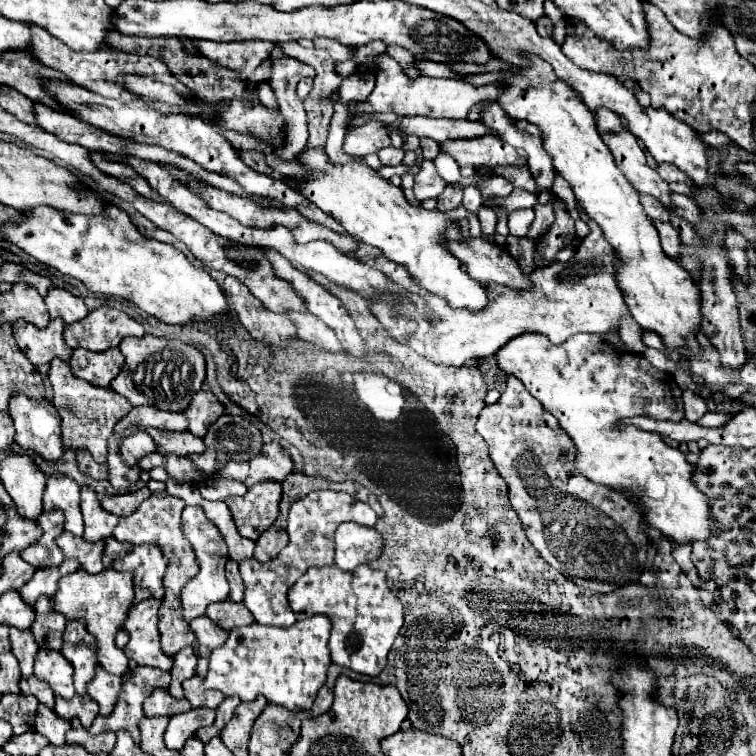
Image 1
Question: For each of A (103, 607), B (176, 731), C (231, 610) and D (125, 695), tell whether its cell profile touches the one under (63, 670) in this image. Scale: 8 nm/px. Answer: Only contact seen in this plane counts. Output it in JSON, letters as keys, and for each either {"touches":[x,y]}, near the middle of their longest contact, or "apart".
{"A":"apart","B":"apart","C":"apart","D":"apart"}

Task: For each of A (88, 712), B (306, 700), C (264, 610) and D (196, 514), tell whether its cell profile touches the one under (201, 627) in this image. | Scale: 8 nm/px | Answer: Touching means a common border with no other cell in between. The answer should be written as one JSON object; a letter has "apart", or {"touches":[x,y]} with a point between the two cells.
{"A":"apart","B":{"touches":[214,650]},"C":"apart","D":{"touches":[196,617]}}

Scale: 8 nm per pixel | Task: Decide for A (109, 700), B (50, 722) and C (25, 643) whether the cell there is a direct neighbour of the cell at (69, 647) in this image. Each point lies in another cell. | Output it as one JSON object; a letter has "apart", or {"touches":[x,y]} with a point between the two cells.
{"A":{"touches":[91,680]},"B":"apart","C":"apart"}

